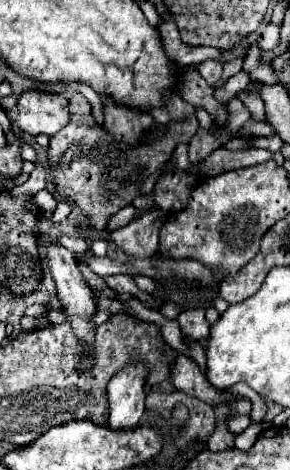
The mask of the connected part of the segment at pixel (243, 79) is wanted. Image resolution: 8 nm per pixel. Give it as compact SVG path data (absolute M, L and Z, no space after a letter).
M238 72L236 76L232 76L226 84L224 84L224 88L222 90L216 90L216 100L218 102L228 102L230 98L234 98L236 96L236 92L240 90L240 88L248 88L248 84L250 84L250 76L248 76L248 72Z

